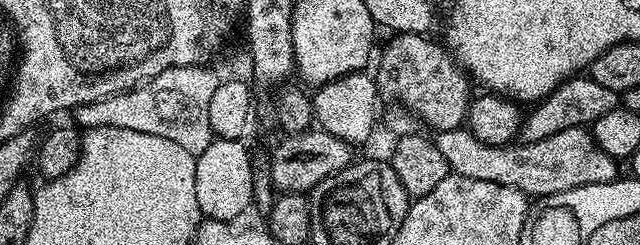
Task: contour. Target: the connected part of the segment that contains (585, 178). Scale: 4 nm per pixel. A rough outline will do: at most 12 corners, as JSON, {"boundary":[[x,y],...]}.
{"boundary":[[463,126],[433,141],[453,175],[528,198],[619,179],[586,128],[492,145]]}

